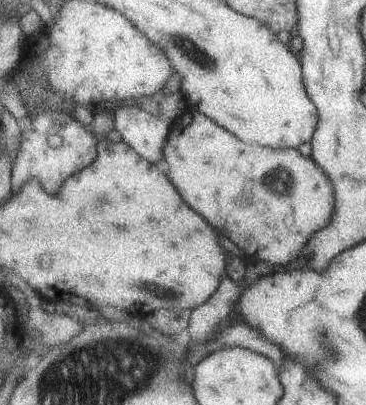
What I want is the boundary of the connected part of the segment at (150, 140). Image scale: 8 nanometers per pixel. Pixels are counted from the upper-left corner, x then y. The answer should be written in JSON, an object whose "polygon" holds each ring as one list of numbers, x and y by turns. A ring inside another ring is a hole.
{"polygon":[[178,89,172,97,168,96,164,99,162,115,155,116,140,105,120,106,115,109,113,114,114,136,120,140,124,140,132,149,135,149,140,155,144,155,144,159,148,159,150,163,158,163,164,157,164,147,166,147,166,139,171,133,174,122,183,115,182,111,186,109,186,103,182,99]]}

